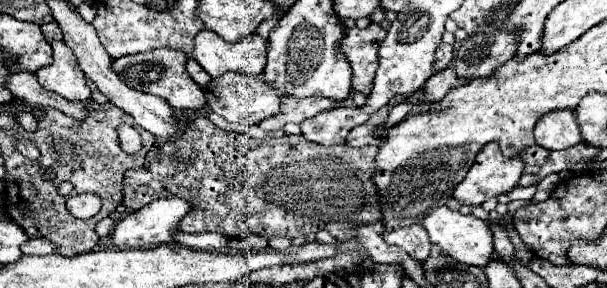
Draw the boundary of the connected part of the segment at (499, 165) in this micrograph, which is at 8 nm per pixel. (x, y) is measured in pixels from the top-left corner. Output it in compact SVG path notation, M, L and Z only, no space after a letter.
M485 144L463 182L457 184L453 198L467 206L479 206L485 200L515 188L521 174L521 158L505 158L497 144Z

